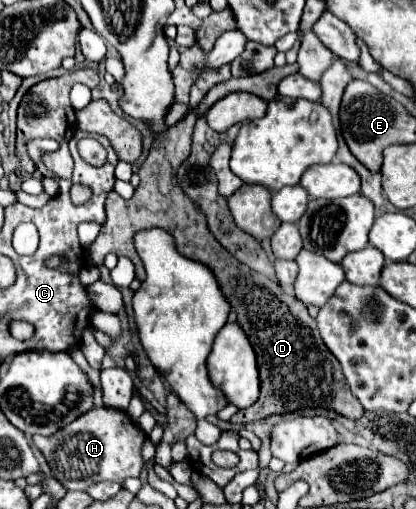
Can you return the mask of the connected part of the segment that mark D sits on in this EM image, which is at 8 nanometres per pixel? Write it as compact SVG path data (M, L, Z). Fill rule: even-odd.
M283 66L283 68L271 68L263 74L245 76L245 78L231 78L223 84L215 84L203 96L203 100L197 104L197 108L191 108L181 122L167 128L157 136L153 142L153 148L139 168L141 184L135 190L133 198L125 200L119 194L111 192L107 196L107 222L101 226L99 236L87 250L87 260L91 264L101 264L105 254L113 252L117 256L127 256L135 264L135 274L143 282L145 280L145 268L141 258L137 256L133 248L133 234L147 226L175 226L175 238L177 248L183 256L205 264L217 278L219 288L227 302L231 304L231 310L237 312L237 324L247 334L251 346L255 348L257 356L257 370L261 380L261 392L259 400L239 410L233 418L233 426L241 426L253 420L261 420L273 414L291 414L303 408L327 408L337 414L343 414L349 420L359 420L359 416L365 412L363 406L355 396L351 396L351 390L347 388L347 382L343 378L343 372L339 368L339 360L331 356L329 348L323 344L317 322L309 316L307 306L299 302L297 298L291 298L283 292L283 288L273 282L271 278L251 270L249 266L241 264L235 256L231 256L207 230L203 212L183 194L183 190L175 182L175 172L181 166L181 162L189 156L191 150L191 134L195 120L203 116L217 100L231 92L251 92L255 96L261 96L263 100L273 100L277 96L277 84L289 76L295 74L297 66Z

